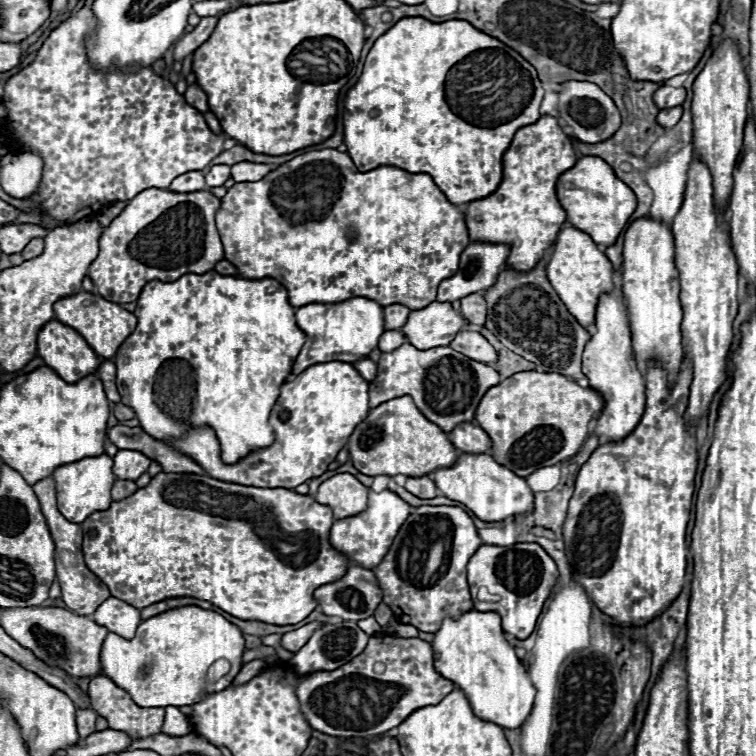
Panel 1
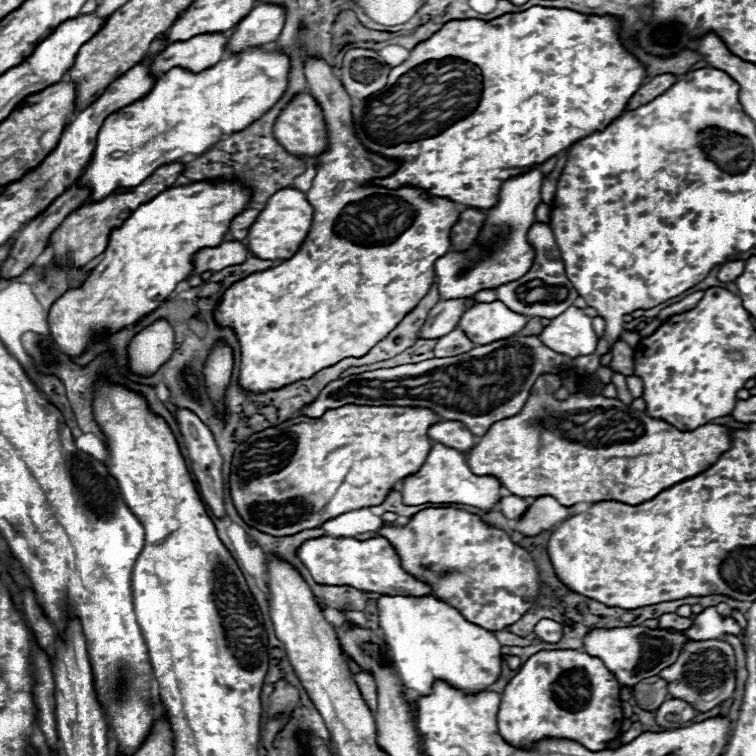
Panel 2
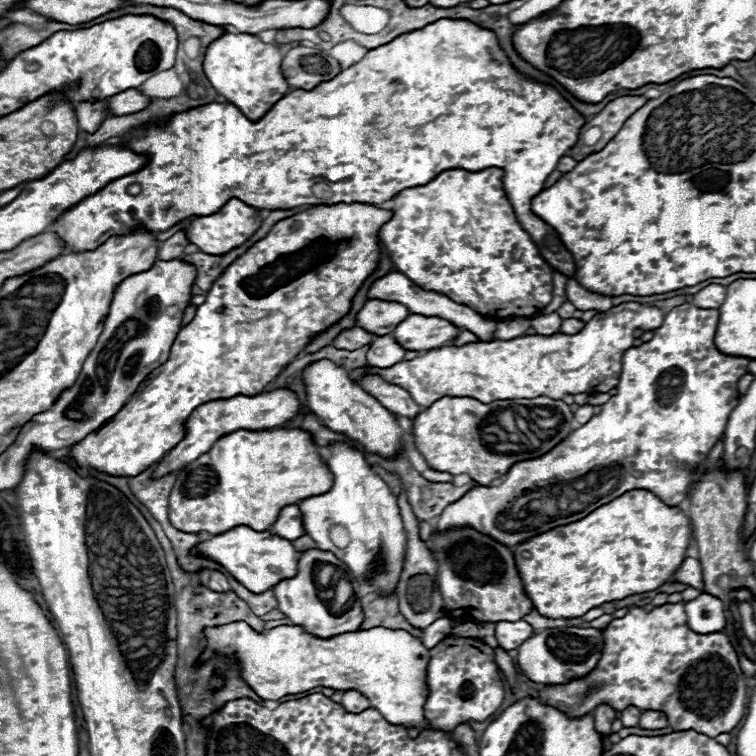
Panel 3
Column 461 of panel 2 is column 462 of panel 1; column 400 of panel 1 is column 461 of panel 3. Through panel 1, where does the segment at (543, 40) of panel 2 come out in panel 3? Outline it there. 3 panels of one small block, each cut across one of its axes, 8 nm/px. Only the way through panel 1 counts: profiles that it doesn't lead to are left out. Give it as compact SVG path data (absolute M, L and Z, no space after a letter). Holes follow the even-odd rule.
M436 20L420 30L412 30L406 32L404 36L394 38L388 44L382 44L374 50L370 50L360 62L356 62L354 66L346 68L340 72L340 76L332 78L328 84L320 84L314 90L294 90L286 96L282 96L272 110L260 118L258 122L248 120L236 106L232 104L204 104L198 108L192 108L188 112L180 112L176 114L168 124L164 126L150 126L146 128L146 136L140 138L140 130L134 130L130 134L128 140L124 140L124 144L128 144L128 148L136 148L136 152L148 152L148 156L152 156L152 164L148 164L148 168L142 168L140 172L132 172L132 176L122 176L120 180L112 180L112 184L104 186L100 192L96 192L96 196L88 196L88 200L82 200L80 204L76 204L76 208L70 208L68 212L64 212L64 216L60 216L60 220L56 220L56 224L52 224L52 230L58 232L62 236L62 240L68 244L68 248L72 252L84 252L84 250L94 250L100 244L104 244L108 238L116 236L116 234L126 234L130 232L130 228L134 224L142 224L144 228L148 228L150 232L158 232L158 230L168 230L174 224L178 224L184 218L190 216L208 216L218 212L230 198L238 198L254 208L264 208L264 210L280 210L280 208L292 208L292 206L300 206L300 204L338 204L338 202L362 202L362 204L382 204L392 200L398 192L406 190L406 188L414 188L414 186L424 186L430 180L434 180L440 172L444 170L452 170L452 168L462 168L468 172L478 172L478 170L486 170L486 168L500 168L504 170L504 192L516 212L516 218L520 222L520 226L530 234L532 242L538 246L542 258L556 270L560 270L566 276L574 276L574 260L572 254L564 248L562 240L558 238L558 232L548 226L544 220L540 220L532 210L530 210L530 200L544 190L544 180L548 178L548 174L556 168L558 160L578 142L578 132L580 128L586 124L586 118L576 112L576 108L550 84L538 82L532 76L526 76L522 72L518 72L510 58L506 56L504 48L498 42L498 36L488 30L482 28L470 20ZM130 184L140 184L140 194L132 196L128 194L128 186Z

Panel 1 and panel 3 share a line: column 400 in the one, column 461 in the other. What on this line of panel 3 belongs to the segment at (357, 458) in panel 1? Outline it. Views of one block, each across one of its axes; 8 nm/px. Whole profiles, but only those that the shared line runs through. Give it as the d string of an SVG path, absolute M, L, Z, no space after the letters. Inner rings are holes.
M444 396L414 418L412 434L418 452L432 468L440 472L452 472L452 476L468 474L480 486L488 486L492 480L502 478L512 464L538 458L552 450L574 428L576 422L570 406L564 400L552 400L548 396L496 400L492 404L480 404L478 400L466 396ZM506 424L508 428L516 428L516 424L524 428L512 434L506 430Z

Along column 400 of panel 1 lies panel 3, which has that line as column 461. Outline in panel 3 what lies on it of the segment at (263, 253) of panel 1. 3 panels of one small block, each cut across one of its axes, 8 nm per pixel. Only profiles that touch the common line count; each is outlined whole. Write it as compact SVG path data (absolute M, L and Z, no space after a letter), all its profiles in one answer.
M446 170L424 186L408 188L392 198L392 220L380 228L380 240L394 268L424 290L434 290L450 300L470 306L478 314L496 318L534 316L552 302L552 268L540 256L536 244L522 230L514 208L502 190L502 170L478 172Z

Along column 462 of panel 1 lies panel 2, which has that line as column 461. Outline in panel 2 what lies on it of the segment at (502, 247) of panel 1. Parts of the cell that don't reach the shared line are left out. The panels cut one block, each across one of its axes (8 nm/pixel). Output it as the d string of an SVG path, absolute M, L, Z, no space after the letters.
M538 168L532 172L524 172L520 176L508 178L500 188L500 200L496 206L488 208L488 220L482 236L492 236L490 252L484 252L478 258L470 258L470 252L448 252L440 260L436 260L436 284L442 300L454 298L468 298L480 290L498 288L500 284L518 280L528 272L534 262L534 248L528 242L528 230L536 222L536 206L542 202L540 188L542 188L544 174Z

